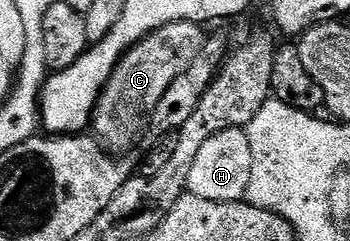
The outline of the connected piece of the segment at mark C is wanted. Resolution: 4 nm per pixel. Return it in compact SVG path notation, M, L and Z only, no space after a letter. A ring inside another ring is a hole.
M166 23L163 27L158 27L155 31L151 31L139 43L134 43L119 58L119 64L113 69L109 81L104 85L103 91L95 103L95 110L90 121L94 138L108 152L127 153L127 150L134 145L135 138L143 131L143 127L139 122L142 119L144 122L144 120L155 112L157 101L161 101L161 97L165 97L165 89L169 89L169 85L173 85L173 80L180 73L185 73L185 69L189 69L193 57L197 57L197 53L201 53L201 45L204 38L204 28L198 23Z

